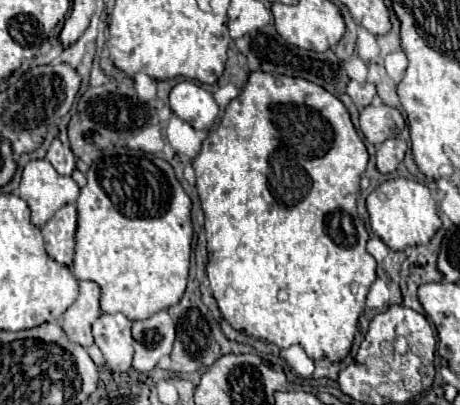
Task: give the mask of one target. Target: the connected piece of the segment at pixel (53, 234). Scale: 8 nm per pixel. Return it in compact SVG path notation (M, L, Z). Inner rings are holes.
M70 203L70 205L64 205L62 209L58 209L56 215L42 227L48 255L66 267L70 267L72 259L74 259L76 219L78 219L76 205Z

